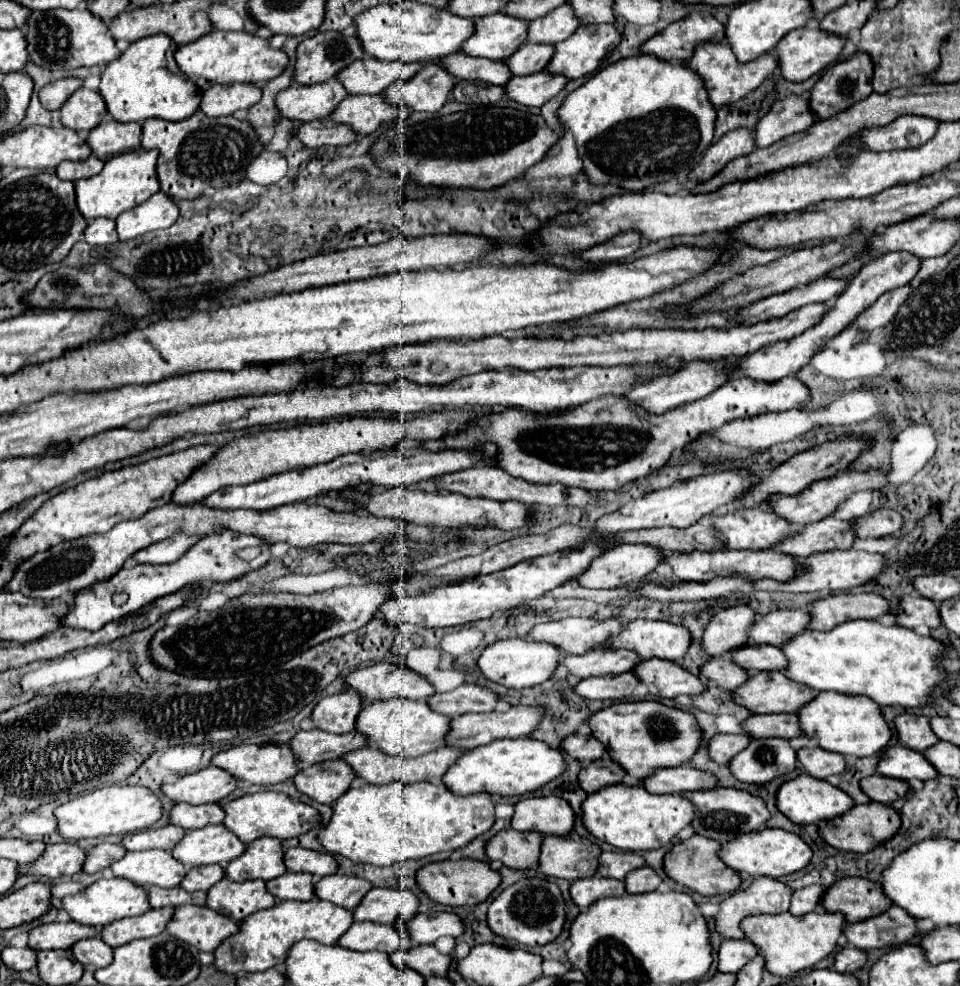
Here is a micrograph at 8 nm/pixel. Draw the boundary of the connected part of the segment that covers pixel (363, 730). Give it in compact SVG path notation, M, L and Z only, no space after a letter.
M392 698L384 702L372 702L362 708L356 720L356 732L366 736L368 742L374 742L378 750L390 756L422 756L444 746L444 736L450 730L450 718L438 712L432 712L426 702Z

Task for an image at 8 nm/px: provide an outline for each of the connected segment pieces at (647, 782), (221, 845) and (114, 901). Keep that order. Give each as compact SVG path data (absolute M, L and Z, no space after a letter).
M682 764L676 768L658 768L658 772L652 772L640 784L650 794L680 794L680 792L714 788L716 778L708 772Z
M218 824L186 832L172 850L172 856L180 860L186 868L206 864L226 866L228 860L238 858L244 848L246 846L228 828Z
M100 878L82 892L74 896L64 896L62 898L62 910L68 912L70 920L84 924L84 926L104 926L114 920L126 918L126 916L140 916L148 910L148 894L144 888L132 884L130 880L120 880L120 878Z

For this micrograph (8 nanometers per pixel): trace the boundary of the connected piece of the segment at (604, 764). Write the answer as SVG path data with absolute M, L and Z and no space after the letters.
M604 754L600 760L594 760L580 770L578 784L586 794L592 794L604 786L620 784L624 776L626 772L622 772L622 768L608 754Z

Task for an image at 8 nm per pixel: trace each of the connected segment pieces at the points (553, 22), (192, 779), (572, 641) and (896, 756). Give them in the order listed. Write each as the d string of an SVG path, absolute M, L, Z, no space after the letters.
M570 4L556 8L544 18L528 22L528 42L530 44L558 44L566 40L578 28L578 20Z
M208 766L194 774L178 776L174 782L166 782L160 786L160 790L172 802L188 802L188 804L220 802L234 788L236 788L236 778L214 766Z
M564 618L558 622L536 624L528 638L534 642L548 642L560 648L562 654L584 654L604 644L612 634L622 630L618 618L594 620L594 618Z
M900 744L888 746L878 760L878 774L898 780L930 780L936 778L936 768L916 750Z

